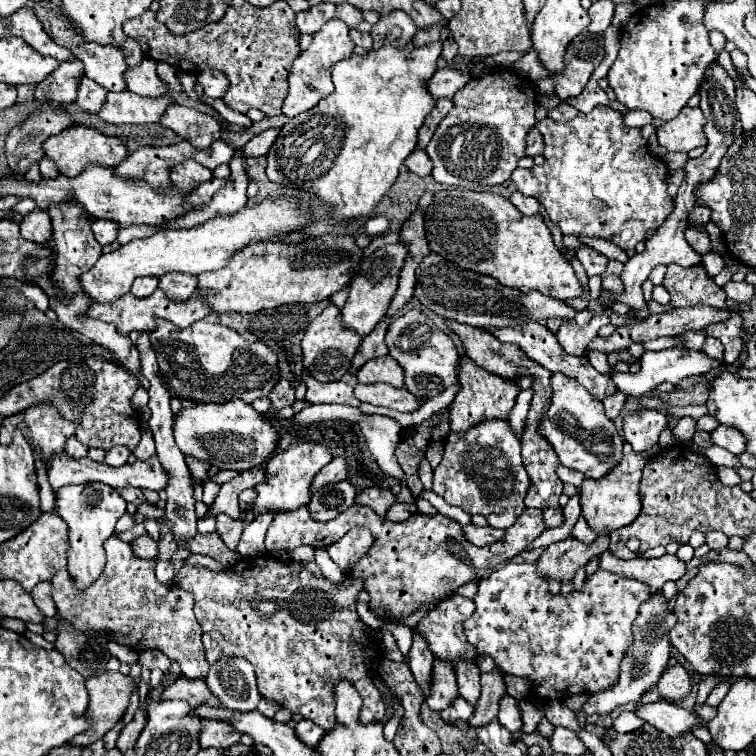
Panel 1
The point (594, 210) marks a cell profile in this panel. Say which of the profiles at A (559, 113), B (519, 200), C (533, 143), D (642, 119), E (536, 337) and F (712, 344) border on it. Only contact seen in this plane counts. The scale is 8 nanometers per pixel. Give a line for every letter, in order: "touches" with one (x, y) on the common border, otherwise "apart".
A: touches (562, 121)
B: touches (530, 196)
C: touches (541, 137)
D: touches (626, 125)
E: apart
F: apart

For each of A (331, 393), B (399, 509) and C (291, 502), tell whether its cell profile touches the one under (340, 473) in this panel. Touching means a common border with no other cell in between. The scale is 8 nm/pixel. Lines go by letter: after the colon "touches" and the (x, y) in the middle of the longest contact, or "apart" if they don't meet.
A: apart
B: apart
C: touches (316, 475)

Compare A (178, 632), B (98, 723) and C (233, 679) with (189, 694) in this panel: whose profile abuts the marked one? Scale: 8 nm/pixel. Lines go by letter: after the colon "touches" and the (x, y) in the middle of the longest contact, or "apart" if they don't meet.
A: touches (194, 678)
B: apart
C: touches (212, 692)

